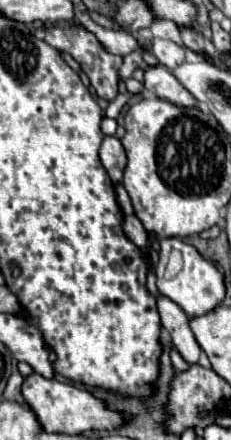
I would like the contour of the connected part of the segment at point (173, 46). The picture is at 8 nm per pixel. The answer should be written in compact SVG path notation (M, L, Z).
M154 38L152 40L152 54L168 70L172 70L172 68L176 68L184 62L184 46L176 44L176 42L170 42L170 40L164 40L164 38Z

